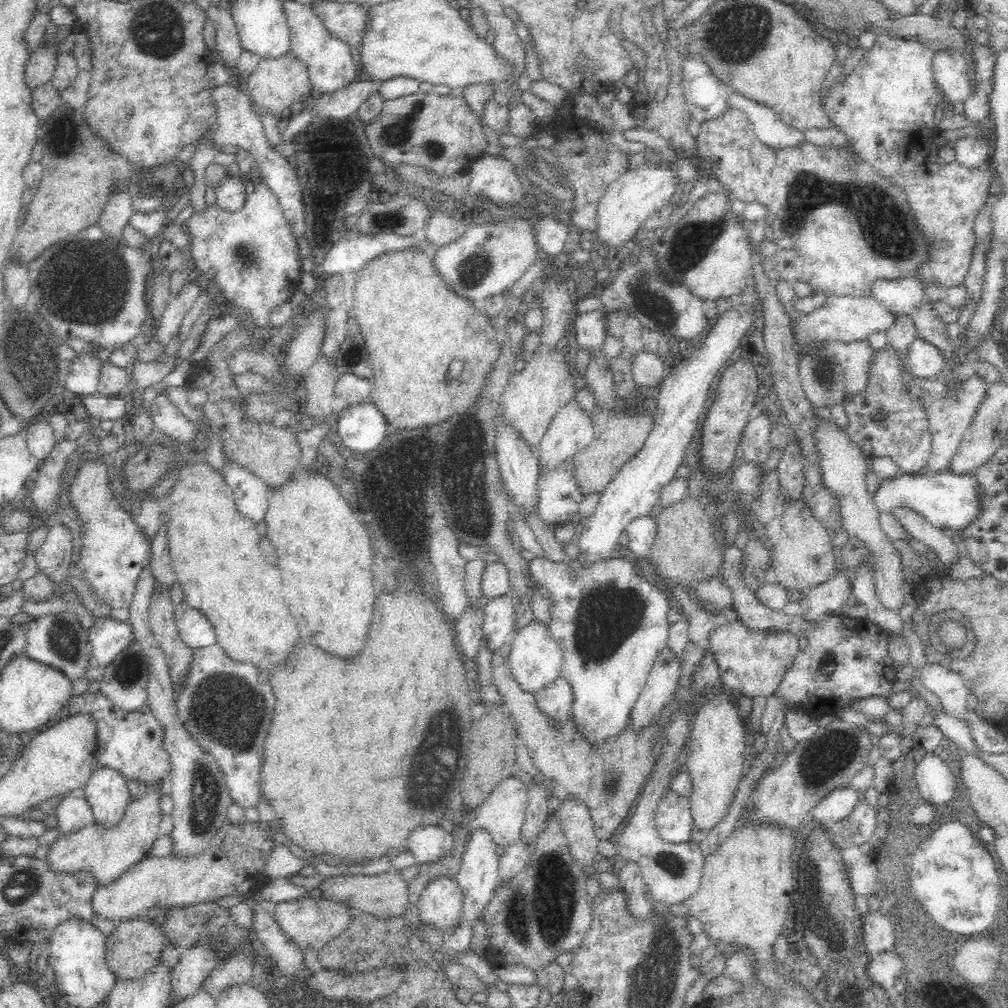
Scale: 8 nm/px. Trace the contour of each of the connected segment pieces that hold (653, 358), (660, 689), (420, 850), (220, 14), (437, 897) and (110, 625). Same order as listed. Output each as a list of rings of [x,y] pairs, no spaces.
[[[651,350],[630,354],[630,370],[636,386],[654,387],[666,376],[667,367],[660,355]]]
[[[670,647],[658,654],[648,679],[633,704],[631,714],[636,727],[649,724],[664,706],[673,702],[675,687],[680,677],[679,667],[679,660]]]
[[[418,824],[410,830],[404,846],[413,852],[418,863],[436,860],[442,852],[450,850],[452,835],[448,826],[437,824]]]
[[[220,1],[218,4],[209,4],[207,15],[214,26],[214,30],[210,33],[212,44],[215,44],[225,62],[235,64],[243,46],[234,27],[231,12],[226,9],[225,2]]]
[[[441,873],[428,878],[415,907],[419,920],[448,926],[456,922],[462,904],[462,889],[454,874]]]
[[[97,617],[88,631],[93,664],[104,668],[111,664],[128,646],[138,642],[129,620],[119,621]]]

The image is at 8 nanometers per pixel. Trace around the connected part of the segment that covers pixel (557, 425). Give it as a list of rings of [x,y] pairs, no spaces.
[[[574,398],[564,403],[552,416],[546,432],[539,442],[539,463],[558,465],[573,458],[595,435],[591,413]]]

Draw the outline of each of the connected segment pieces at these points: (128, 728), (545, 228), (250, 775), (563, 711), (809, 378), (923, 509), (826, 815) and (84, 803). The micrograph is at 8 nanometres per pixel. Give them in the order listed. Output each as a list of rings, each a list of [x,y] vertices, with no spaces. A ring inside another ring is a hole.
[[[90,689],[82,694],[73,693],[67,700],[72,713],[92,713],[98,721],[98,744],[96,749],[96,764],[117,768],[126,779],[137,779],[144,784],[156,776],[168,776],[168,757],[162,749],[162,727],[151,717],[149,708],[140,712],[124,712],[112,705],[111,700],[103,692]]]
[[[544,214],[544,216],[533,221],[538,247],[545,254],[561,256],[564,249],[567,248],[570,225],[564,224],[563,221],[552,214]]]
[[[218,642],[206,647],[197,647],[193,650],[192,674],[188,678],[185,691],[175,696],[182,721],[199,744],[209,750],[215,760],[220,763],[226,778],[225,784],[230,795],[240,806],[247,808],[259,804],[261,793],[260,773],[265,763],[265,742],[268,736],[272,718],[274,718],[274,704],[277,698],[268,672],[254,662],[232,659]]]
[[[560,674],[554,680],[549,681],[542,689],[536,692],[536,698],[540,711],[548,717],[563,720],[574,706],[574,689],[572,683]]]
[[[868,338],[862,340],[822,340],[807,345],[798,352],[798,376],[801,387],[814,407],[830,408],[838,404],[846,404],[852,397],[863,395],[870,390],[869,380],[871,370],[877,355],[875,349],[868,343]]]
[[[942,471],[933,475],[902,473],[897,479],[880,483],[878,492],[872,496],[875,505],[881,511],[890,512],[892,506],[906,505],[919,512],[925,519],[939,529],[965,530],[975,523],[985,511],[983,502],[985,492],[981,489],[974,471],[956,475]]]
[[[851,786],[835,787],[816,804],[809,821],[832,826],[833,823],[842,820],[844,816],[848,816],[852,812],[860,796]],[[812,814],[814,814],[814,818],[812,818]]]
[[[71,793],[57,801],[57,826],[60,832],[70,832],[82,828],[94,820],[93,808],[83,794]]]

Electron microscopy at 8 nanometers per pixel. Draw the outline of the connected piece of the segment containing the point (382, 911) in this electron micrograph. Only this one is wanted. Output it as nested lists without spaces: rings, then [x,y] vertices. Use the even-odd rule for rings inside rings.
[[[389,870],[373,876],[368,874],[337,875],[328,878],[316,893],[343,900],[359,912],[374,914],[382,918],[397,917],[412,904],[409,897],[409,883],[404,881],[399,873],[399,871]]]

